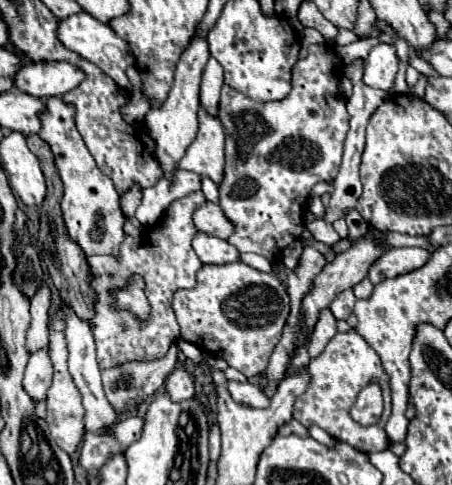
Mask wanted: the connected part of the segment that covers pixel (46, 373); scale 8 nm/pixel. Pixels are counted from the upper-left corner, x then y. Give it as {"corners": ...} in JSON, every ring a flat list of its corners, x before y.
{"corners":[[39,350,39,352,31,354,31,358,27,362,23,386,25,386,25,392,33,398,33,402,45,400,45,394,51,386,51,378,53,378,53,366,49,362,47,350]]}

